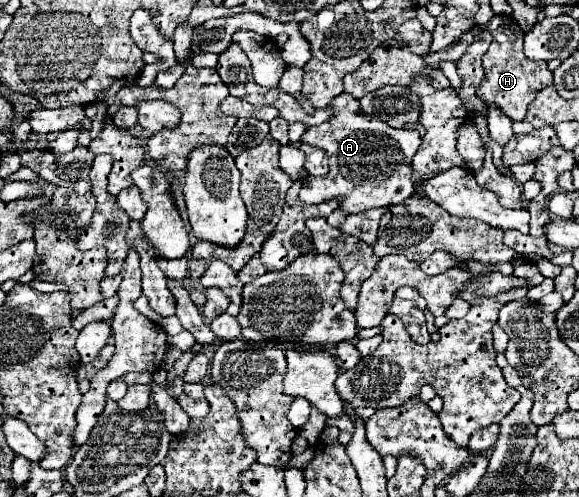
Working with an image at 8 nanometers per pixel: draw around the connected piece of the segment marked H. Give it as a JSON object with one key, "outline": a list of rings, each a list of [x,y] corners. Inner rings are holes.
{"outline":[[[494,16],[486,26],[478,26],[478,28],[488,30],[494,36],[494,40],[486,52],[484,80],[480,82],[476,96],[484,104],[496,104],[512,120],[524,120],[528,106],[536,98],[536,92],[552,84],[552,72],[548,72],[546,62],[534,62],[524,56],[522,52],[524,32],[512,16]]]}

